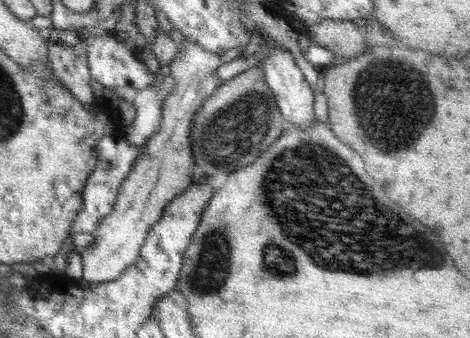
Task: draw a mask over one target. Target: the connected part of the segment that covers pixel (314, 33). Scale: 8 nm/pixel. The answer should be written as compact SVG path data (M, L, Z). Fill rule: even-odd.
M322 20L319 24L310 27L307 35L315 45L322 46L322 48L326 48L326 50L330 49L334 55L340 55L340 57L344 57L345 60L352 60L359 57L368 50L364 32L351 21Z

